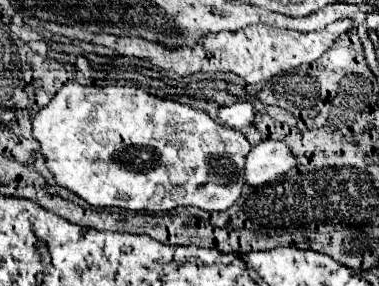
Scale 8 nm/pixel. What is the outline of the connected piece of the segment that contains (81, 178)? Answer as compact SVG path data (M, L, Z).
M80 83L64 85L52 97L52 101L32 117L32 137L38 141L40 153L46 161L50 173L54 175L56 185L76 193L80 199L84 199L92 207L120 207L120 209L130 209L130 211L168 211L168 209L186 207L186 205L198 207L202 211L226 211L240 197L240 191L244 187L244 177L240 177L240 173L244 171L246 155L252 149L248 139L240 131L234 131L230 127L216 123L204 111L190 109L190 107L180 105L176 101L158 99L158 97L146 93L144 89L138 89L138 87L96 87L96 85L80 85Z

